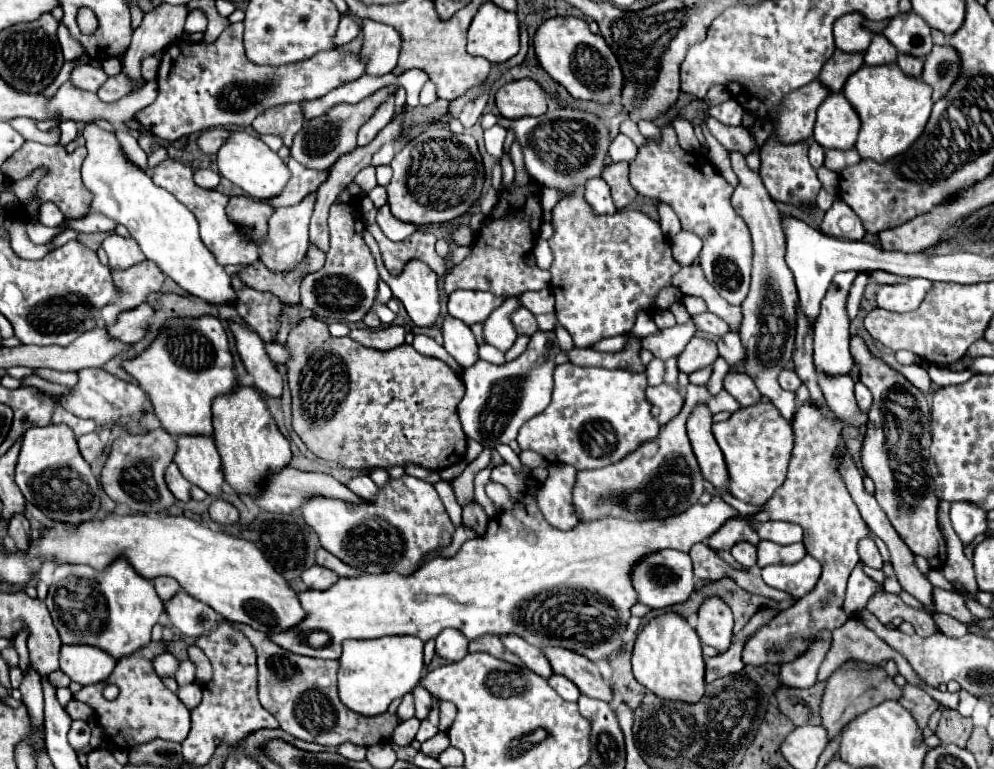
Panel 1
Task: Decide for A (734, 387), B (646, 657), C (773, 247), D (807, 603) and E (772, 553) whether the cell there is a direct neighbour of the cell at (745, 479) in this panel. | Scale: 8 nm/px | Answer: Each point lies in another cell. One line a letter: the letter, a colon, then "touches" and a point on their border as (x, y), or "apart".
A: touches (751, 404)
B: apart
C: touches (780, 413)
D: touches (787, 468)
E: apart

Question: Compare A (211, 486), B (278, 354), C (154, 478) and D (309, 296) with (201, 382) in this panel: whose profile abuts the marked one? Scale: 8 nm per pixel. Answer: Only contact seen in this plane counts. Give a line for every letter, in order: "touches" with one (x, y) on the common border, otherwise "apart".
A: touches (192, 434)
B: apart
C: touches (167, 432)
D: apart

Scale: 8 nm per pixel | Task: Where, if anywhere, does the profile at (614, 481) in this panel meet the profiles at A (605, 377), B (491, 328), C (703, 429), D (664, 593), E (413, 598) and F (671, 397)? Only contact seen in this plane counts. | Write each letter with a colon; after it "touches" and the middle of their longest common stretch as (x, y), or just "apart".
A: touches (625, 456)
B: apart
C: touches (690, 443)
D: apart
E: touches (642, 519)
F: touches (675, 416)

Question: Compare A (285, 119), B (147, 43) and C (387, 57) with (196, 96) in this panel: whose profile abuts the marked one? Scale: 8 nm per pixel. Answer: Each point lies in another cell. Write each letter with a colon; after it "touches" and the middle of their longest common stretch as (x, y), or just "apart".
A: touches (272, 107)
B: touches (173, 44)
C: touches (366, 60)

